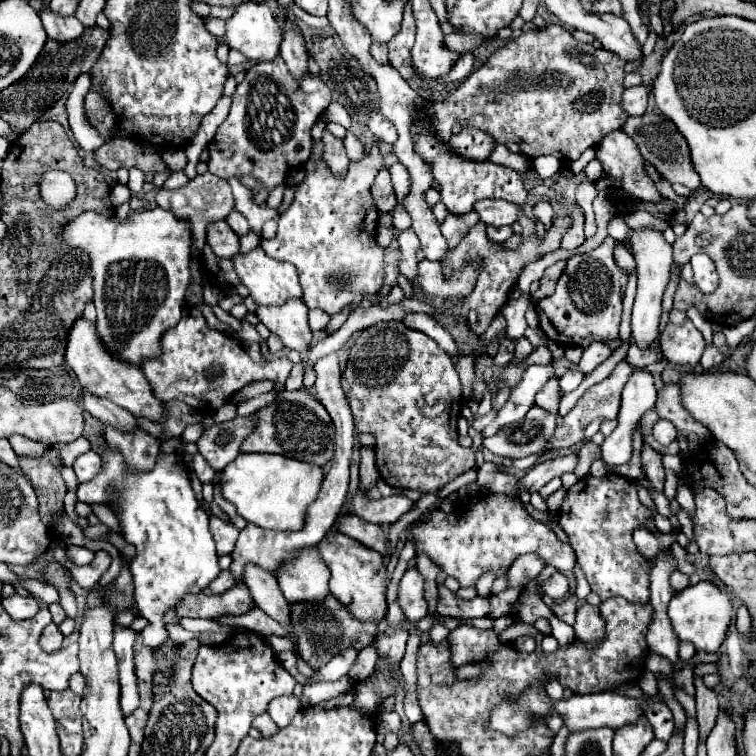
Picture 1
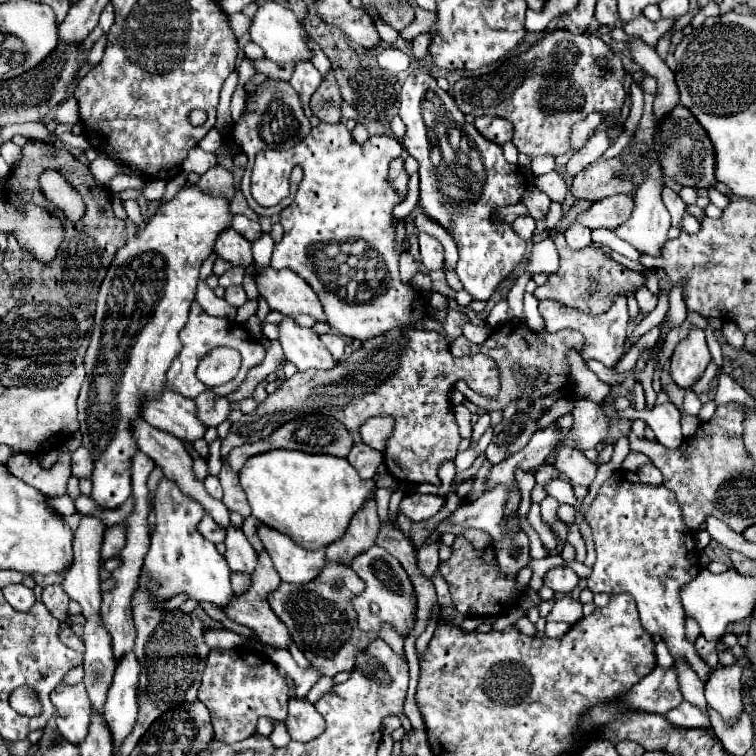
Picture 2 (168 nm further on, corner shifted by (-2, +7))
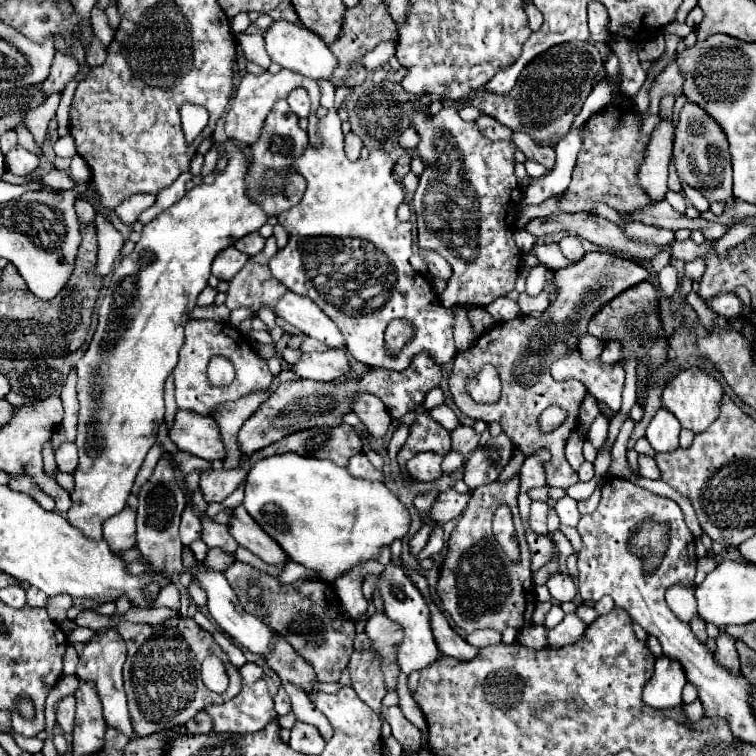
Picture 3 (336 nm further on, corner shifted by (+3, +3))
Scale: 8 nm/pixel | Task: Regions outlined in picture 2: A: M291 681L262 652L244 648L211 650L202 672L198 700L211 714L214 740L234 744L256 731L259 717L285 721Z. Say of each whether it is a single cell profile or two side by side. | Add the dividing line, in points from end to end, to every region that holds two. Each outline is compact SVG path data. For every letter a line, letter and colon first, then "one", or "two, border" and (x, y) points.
A: one

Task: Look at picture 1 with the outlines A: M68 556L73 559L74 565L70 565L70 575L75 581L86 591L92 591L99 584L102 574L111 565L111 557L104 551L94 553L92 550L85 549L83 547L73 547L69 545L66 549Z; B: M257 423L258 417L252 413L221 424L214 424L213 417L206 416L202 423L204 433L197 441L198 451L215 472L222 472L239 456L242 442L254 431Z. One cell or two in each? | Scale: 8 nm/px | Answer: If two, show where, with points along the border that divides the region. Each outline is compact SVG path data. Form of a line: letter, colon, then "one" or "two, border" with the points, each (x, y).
A: two, border (96, 554), (90, 563), (84, 565), (74, 564)
B: one

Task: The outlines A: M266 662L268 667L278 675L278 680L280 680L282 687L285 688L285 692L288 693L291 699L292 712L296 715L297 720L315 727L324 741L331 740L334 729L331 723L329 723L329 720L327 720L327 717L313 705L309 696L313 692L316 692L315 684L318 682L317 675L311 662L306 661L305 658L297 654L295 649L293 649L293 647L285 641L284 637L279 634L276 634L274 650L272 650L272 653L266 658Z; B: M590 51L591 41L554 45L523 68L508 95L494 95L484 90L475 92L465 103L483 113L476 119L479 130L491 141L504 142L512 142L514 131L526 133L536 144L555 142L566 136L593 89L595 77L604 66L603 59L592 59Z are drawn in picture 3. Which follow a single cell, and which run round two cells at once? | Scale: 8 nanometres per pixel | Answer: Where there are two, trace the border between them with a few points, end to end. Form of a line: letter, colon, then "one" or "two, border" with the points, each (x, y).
A: two, border (282, 684), (285, 682), (293, 683), (308, 695)
B: two, border (483, 114), (496, 118), (513, 131)

